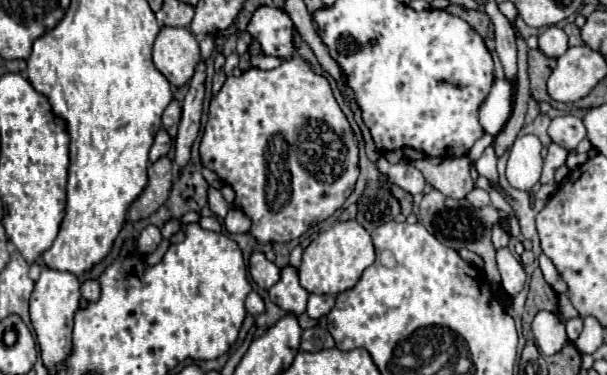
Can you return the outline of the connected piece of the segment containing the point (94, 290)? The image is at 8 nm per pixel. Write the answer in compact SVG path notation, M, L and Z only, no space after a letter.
M86 280L82 282L80 286L80 294L88 300L88 302L94 302L100 298L100 284L96 280Z

